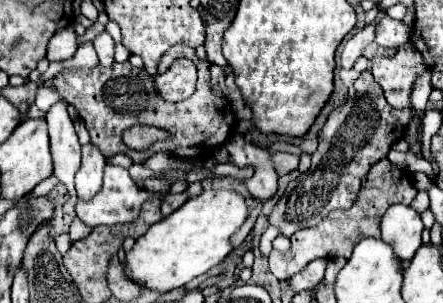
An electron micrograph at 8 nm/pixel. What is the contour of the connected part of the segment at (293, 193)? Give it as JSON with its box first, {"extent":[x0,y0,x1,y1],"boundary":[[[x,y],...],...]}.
{"extent":[270,70,412,236],"boundary":[[[364,70],[354,82],[354,96],[330,112],[318,134],[318,148],[312,154],[310,170],[290,180],[284,196],[270,214],[270,224],[278,226],[284,236],[292,236],[296,230],[324,220],[324,216],[328,216],[334,208],[350,208],[358,196],[362,176],[366,176],[368,168],[372,168],[378,160],[386,158],[396,140],[406,136],[410,120],[412,110],[396,110],[386,104],[382,90],[374,84],[372,72]]]}

